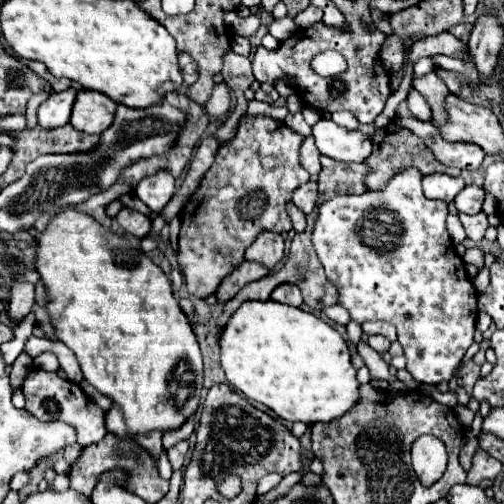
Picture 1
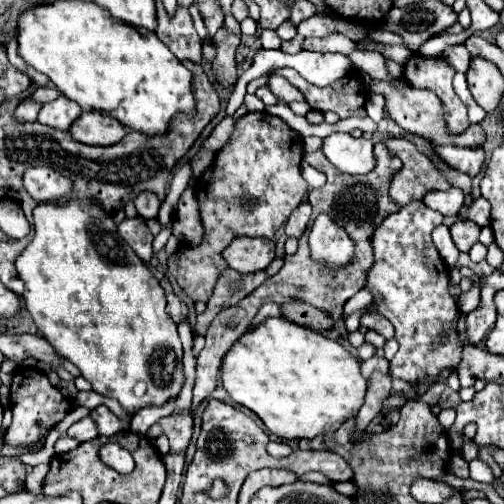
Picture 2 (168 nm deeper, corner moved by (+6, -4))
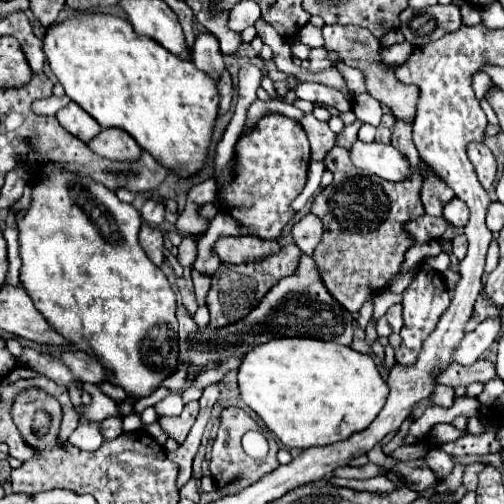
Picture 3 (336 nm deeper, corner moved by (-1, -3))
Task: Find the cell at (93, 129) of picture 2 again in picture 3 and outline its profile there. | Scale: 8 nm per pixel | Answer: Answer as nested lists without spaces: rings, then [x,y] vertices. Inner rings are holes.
[[[121,128],[101,130],[95,138],[87,142],[87,146],[95,154],[111,160],[135,160],[141,152],[139,144],[135,144],[135,140],[131,140],[131,136],[127,136],[127,132],[123,132]]]

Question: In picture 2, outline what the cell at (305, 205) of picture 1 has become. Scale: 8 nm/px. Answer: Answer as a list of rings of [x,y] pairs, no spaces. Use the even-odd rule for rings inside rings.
[[[300,203],[300,205],[294,209],[294,213],[290,215],[290,219],[288,219],[286,227],[284,227],[286,235],[288,235],[288,237],[296,237],[296,239],[300,239],[302,233],[306,231],[308,221],[310,221],[310,213],[312,213],[310,205],[308,205],[308,203]]]

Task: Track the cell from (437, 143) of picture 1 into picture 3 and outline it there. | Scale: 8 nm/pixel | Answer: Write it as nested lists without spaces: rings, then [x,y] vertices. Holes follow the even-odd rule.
[[[471,142],[467,146],[467,156],[475,166],[479,182],[483,184],[485,190],[489,190],[489,186],[495,182],[495,174],[497,174],[495,156],[491,154],[491,150],[483,142]]]

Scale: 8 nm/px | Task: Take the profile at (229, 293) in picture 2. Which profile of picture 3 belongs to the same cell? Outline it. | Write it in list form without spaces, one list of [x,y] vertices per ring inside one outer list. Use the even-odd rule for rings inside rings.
[[[295,244],[283,246],[279,254],[259,260],[259,262],[247,262],[243,266],[235,266],[235,264],[221,264],[219,270],[211,276],[211,288],[207,294],[207,308],[211,312],[211,328],[223,328],[233,324],[235,320],[241,320],[243,316],[247,316],[257,304],[259,300],[283,278],[283,276],[291,276],[297,266],[299,266],[299,248]]]

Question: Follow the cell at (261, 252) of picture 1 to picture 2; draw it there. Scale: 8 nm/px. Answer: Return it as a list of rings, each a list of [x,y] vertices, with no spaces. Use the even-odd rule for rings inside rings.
[[[236,237],[222,253],[228,267],[240,273],[254,273],[268,267],[274,259],[274,241],[260,237]]]

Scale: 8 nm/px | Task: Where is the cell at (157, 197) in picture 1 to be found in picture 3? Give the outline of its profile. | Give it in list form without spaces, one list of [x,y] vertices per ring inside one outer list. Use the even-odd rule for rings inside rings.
[[[149,198],[141,208],[141,218],[149,224],[161,224],[165,220],[165,206],[153,198]]]

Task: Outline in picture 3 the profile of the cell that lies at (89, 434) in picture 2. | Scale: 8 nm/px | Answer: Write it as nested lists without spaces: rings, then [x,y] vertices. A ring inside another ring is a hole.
[[[109,416],[105,420],[99,422],[99,430],[103,434],[105,440],[113,440],[115,436],[119,436],[123,430],[121,430],[121,418],[119,416]]]

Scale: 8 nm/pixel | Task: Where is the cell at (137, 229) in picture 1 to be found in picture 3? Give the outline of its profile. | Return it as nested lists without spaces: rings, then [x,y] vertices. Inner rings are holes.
[[[143,222],[141,230],[139,230],[139,244],[145,250],[145,254],[157,266],[161,266],[161,262],[163,262],[163,234],[161,234],[161,230],[157,226]]]

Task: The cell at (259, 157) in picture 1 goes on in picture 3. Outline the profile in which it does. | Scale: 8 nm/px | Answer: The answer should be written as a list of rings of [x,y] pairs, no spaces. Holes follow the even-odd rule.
[[[281,114],[263,116],[257,126],[243,134],[235,146],[235,176],[219,188],[221,210],[247,228],[253,236],[275,240],[285,224],[293,220],[291,202],[301,194],[309,170],[309,140],[303,126]]]

